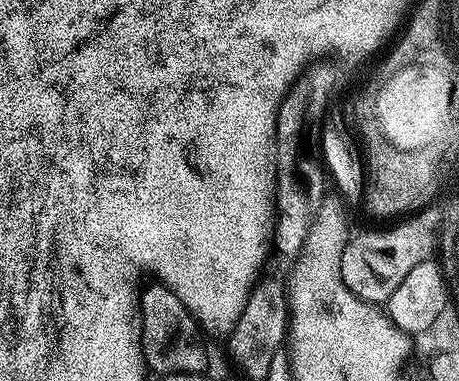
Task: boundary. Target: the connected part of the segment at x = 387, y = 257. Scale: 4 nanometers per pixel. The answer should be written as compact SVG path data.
M419 217L404 218L395 223L399 223L396 227L387 227L384 231L363 231L348 242L341 257L341 277L352 293L360 295L367 303L386 304L402 279L436 254L436 228L415 218Z

